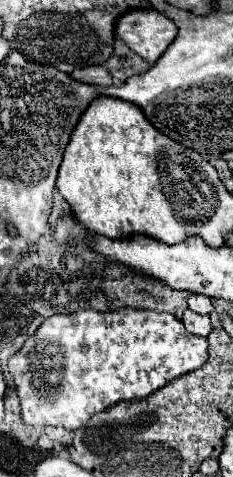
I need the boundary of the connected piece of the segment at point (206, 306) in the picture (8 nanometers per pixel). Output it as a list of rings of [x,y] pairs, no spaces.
[[[190,294],[188,298],[188,308],[196,314],[210,314],[214,310],[212,306],[212,300],[208,296],[202,296],[202,294]]]

